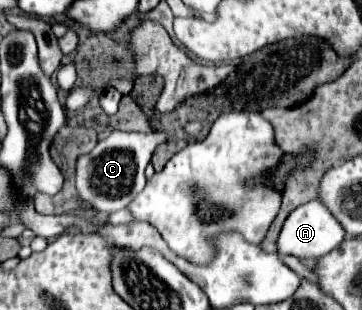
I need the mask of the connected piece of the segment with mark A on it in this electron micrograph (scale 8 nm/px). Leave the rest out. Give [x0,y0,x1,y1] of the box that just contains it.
[277,200,345,260]

